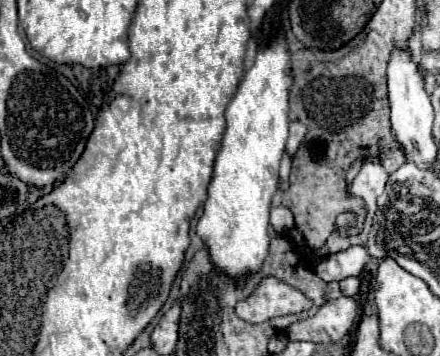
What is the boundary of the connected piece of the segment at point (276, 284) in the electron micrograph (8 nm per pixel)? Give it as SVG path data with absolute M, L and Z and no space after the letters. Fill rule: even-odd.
M267 275L249 297L237 303L237 309L249 309L253 313L301 313L311 305L313 301L303 291L273 275Z

